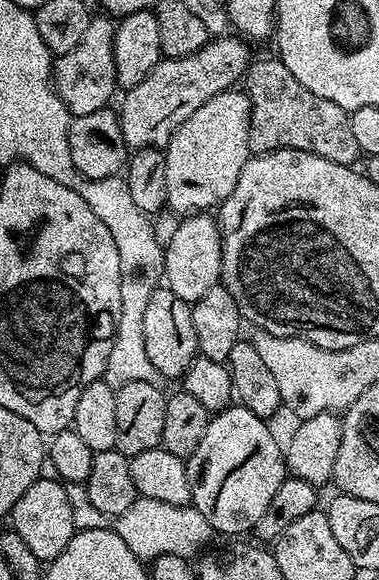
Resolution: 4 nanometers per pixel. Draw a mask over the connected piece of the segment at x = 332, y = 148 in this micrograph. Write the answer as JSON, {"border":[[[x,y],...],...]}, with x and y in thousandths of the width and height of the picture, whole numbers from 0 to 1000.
{"border":[[[665,102],[652,112],[646,157],[662,171],[657,252],[665,264],[702,266],[770,255],[823,262],[847,272],[868,272],[868,279],[918,286],[934,284],[937,274],[950,274],[953,264],[916,188],[889,183],[889,176],[868,176],[868,169],[847,169],[805,155],[805,148],[794,148],[794,141],[763,128],[744,103]]]}

